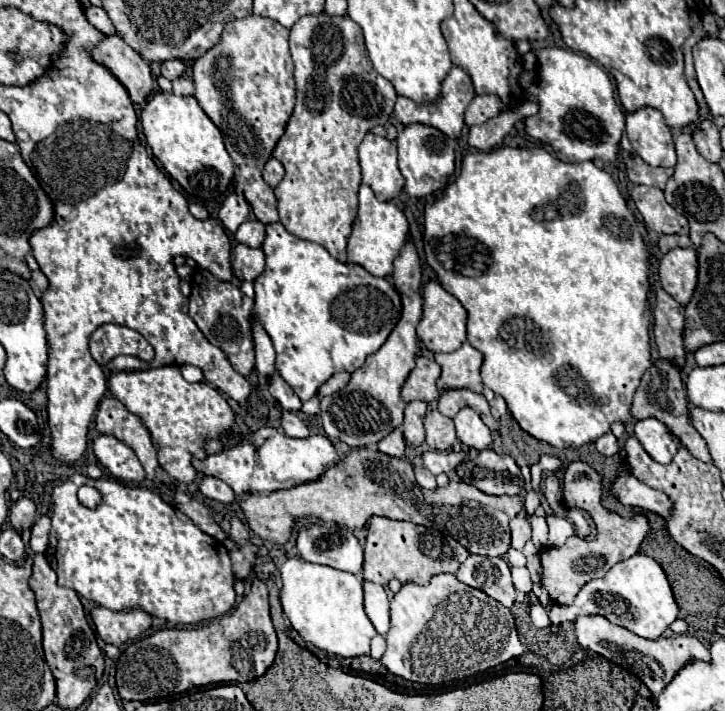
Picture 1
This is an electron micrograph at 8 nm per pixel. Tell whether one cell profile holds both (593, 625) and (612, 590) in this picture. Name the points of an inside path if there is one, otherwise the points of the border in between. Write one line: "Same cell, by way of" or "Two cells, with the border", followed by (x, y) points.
Two cells, with the border (572, 622), (577, 616), (585, 615), (588, 613), (599, 613), (601, 616), (607, 617), (607, 620), (610, 620), (613, 624), (623, 626), (624, 628)

